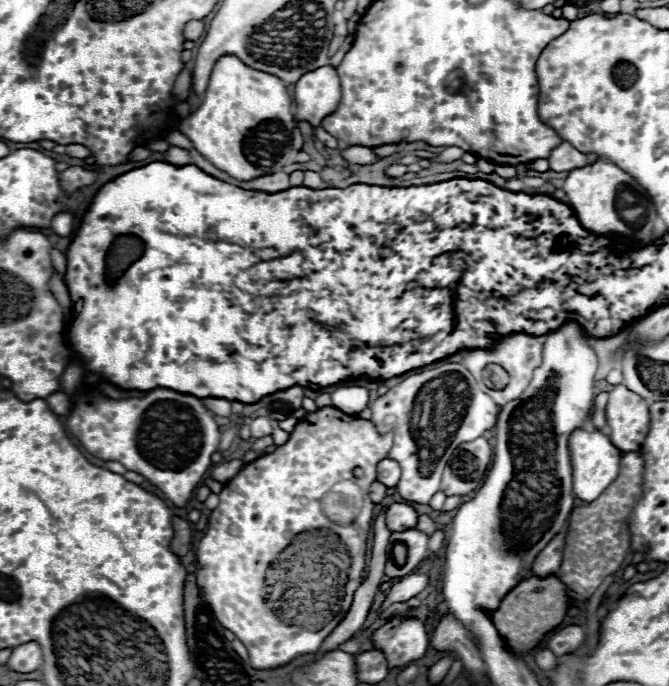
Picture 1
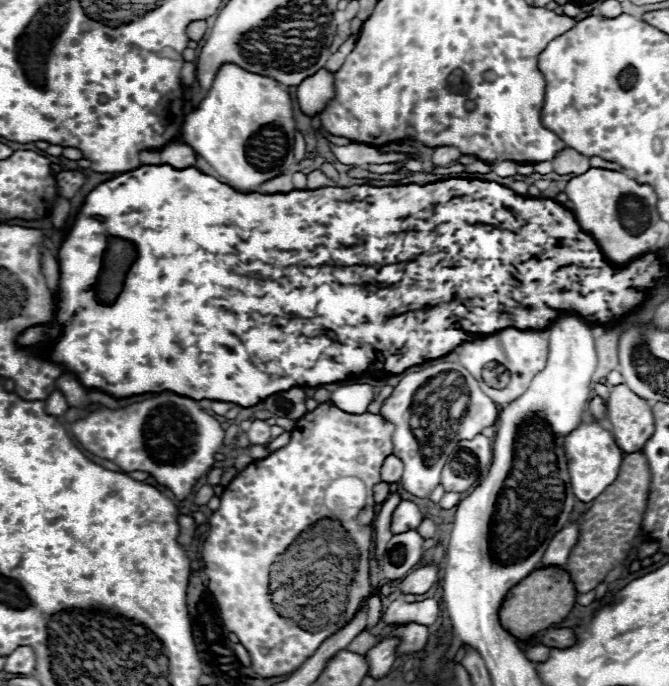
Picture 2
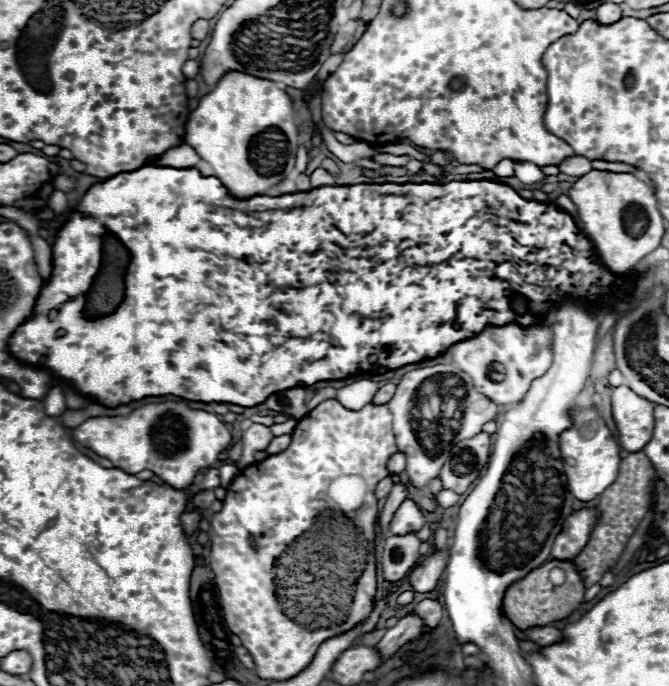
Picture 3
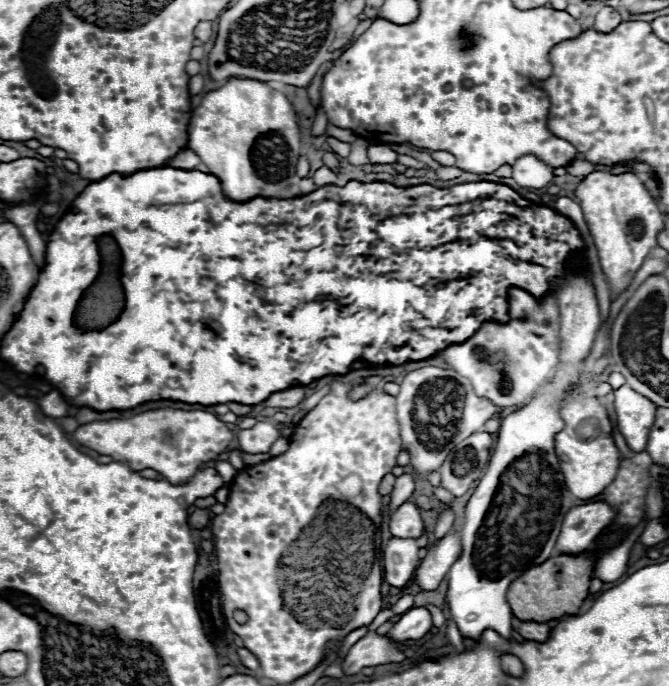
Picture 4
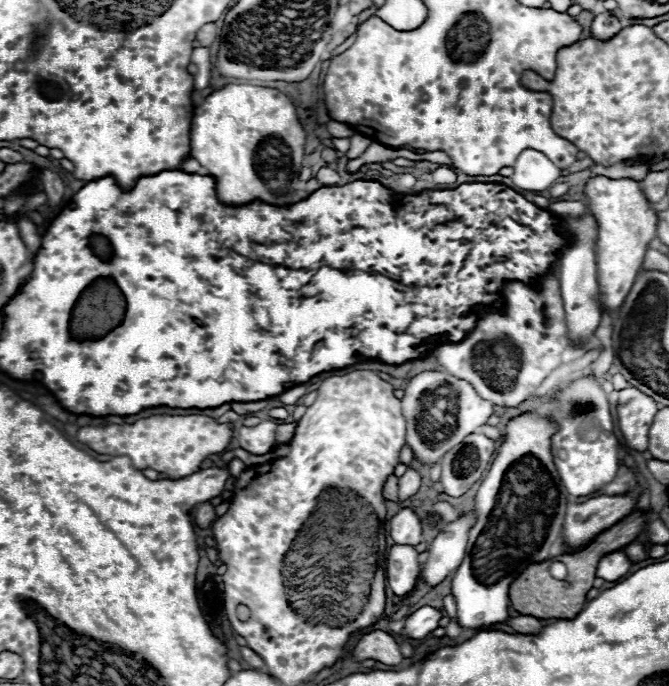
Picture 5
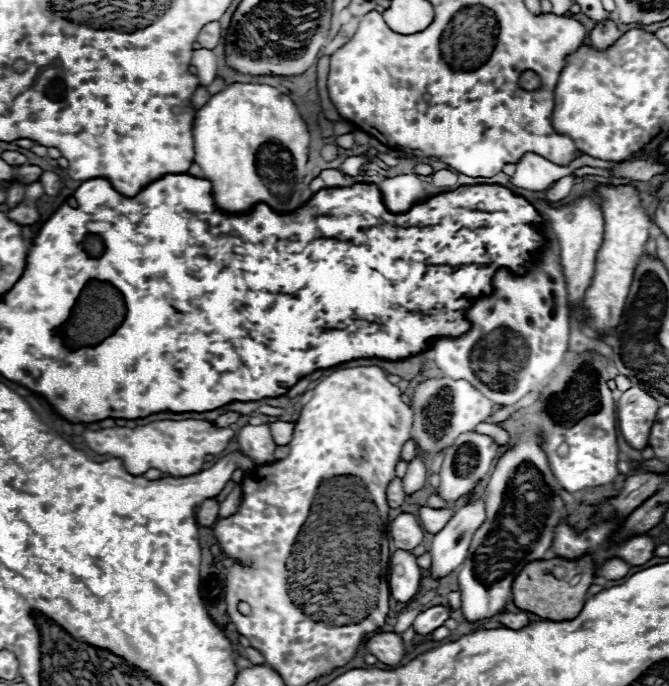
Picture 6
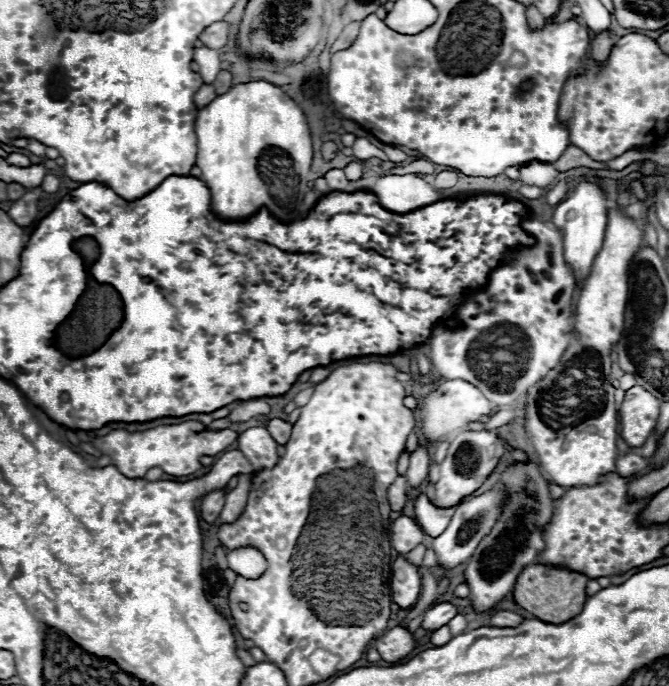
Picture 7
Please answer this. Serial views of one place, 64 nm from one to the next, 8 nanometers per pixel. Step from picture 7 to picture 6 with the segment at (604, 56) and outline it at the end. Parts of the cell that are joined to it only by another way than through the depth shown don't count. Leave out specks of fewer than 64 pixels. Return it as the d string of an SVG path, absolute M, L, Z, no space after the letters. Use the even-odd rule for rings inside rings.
M606 20L602 24L596 24L596 28L590 32L590 44L598 50L606 50L620 38L620 30L616 28L614 22Z

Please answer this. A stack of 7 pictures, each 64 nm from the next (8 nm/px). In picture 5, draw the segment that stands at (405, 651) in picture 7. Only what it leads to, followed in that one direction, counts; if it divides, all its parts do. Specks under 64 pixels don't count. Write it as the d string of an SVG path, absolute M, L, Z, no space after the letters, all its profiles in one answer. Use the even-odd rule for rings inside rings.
M374 630L366 636L362 636L358 640L358 644L354 646L354 656L358 660L372 658L372 660L378 660L378 662L390 664L390 666L398 664L404 658L400 654L400 646L394 640L394 636L388 632L382 632L382 630Z

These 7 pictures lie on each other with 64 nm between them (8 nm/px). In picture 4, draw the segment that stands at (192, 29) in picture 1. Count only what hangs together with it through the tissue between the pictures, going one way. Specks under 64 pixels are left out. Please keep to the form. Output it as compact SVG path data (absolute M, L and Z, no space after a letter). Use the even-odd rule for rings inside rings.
M200 22L194 30L194 36L200 40L200 42L208 42L212 36L214 36L214 28L212 28L212 22Z

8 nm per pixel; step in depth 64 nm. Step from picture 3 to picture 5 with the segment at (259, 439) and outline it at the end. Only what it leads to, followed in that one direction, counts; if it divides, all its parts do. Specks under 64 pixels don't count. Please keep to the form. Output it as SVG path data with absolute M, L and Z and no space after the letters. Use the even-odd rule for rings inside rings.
M264 420L252 428L242 426L238 430L238 444L250 454L268 454L276 444L274 434L276 434L276 424L272 420Z

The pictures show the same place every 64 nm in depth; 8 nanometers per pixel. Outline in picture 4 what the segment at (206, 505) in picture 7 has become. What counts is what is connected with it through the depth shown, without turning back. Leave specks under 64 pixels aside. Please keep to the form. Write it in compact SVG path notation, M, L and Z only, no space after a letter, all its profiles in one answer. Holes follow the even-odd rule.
M194 508L188 516L188 524L190 528L200 528L200 526L208 526L210 522L210 510L206 508Z

